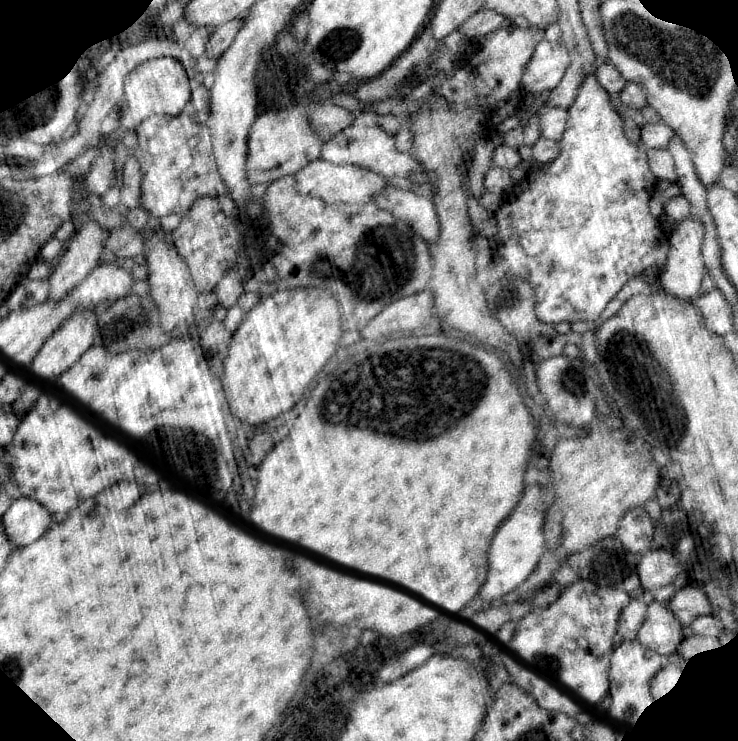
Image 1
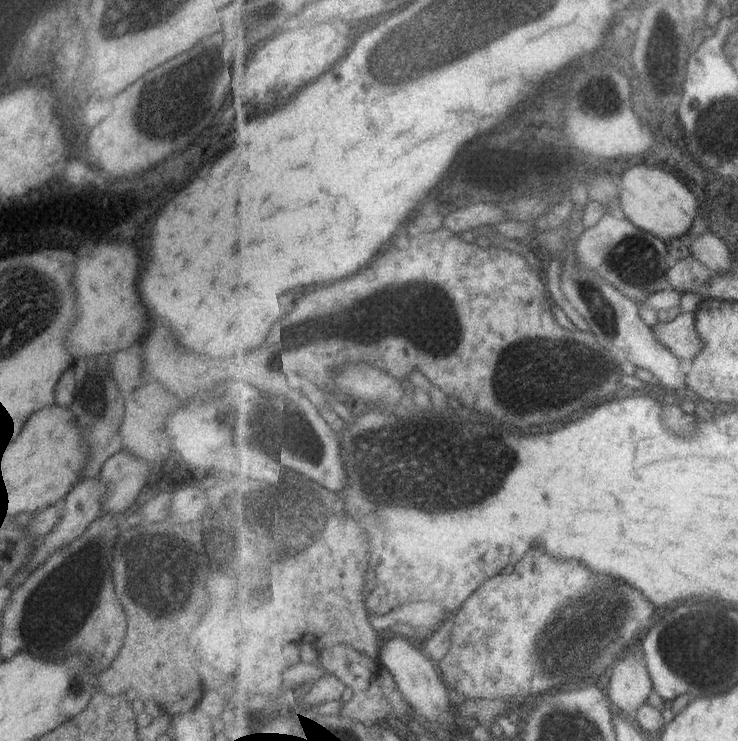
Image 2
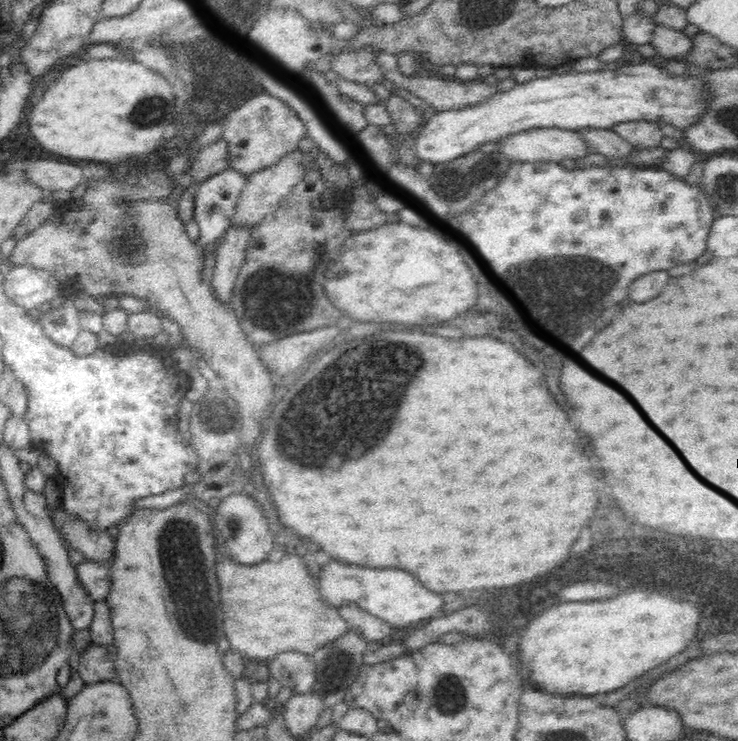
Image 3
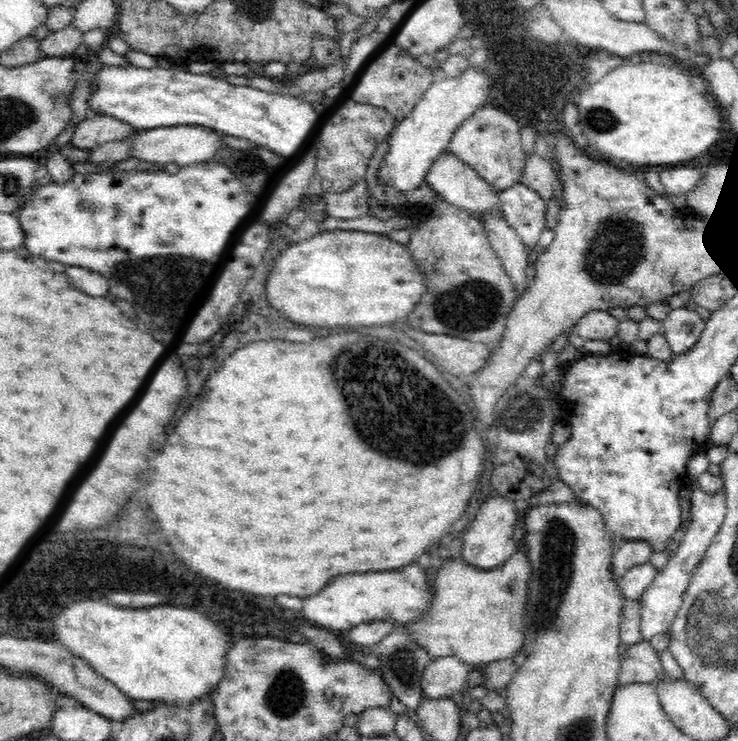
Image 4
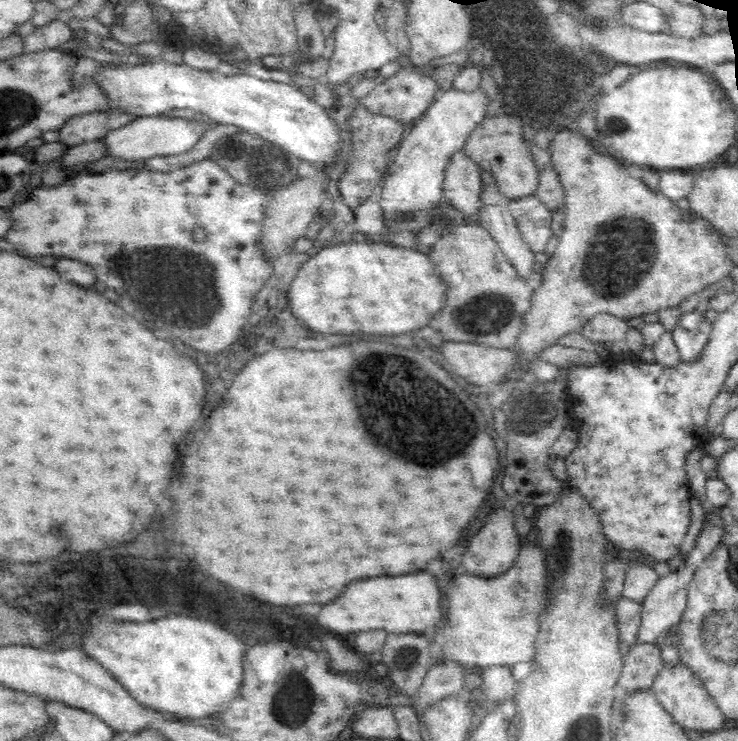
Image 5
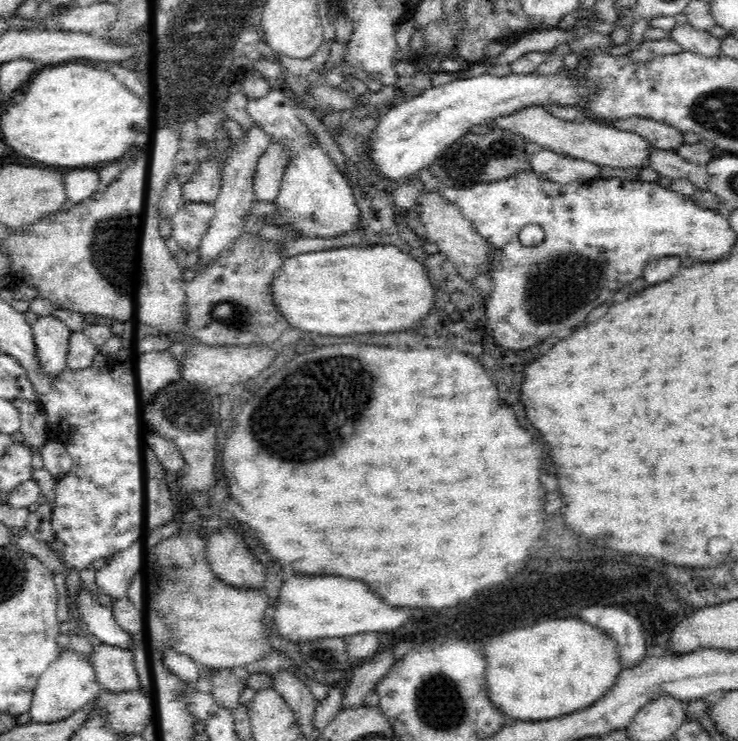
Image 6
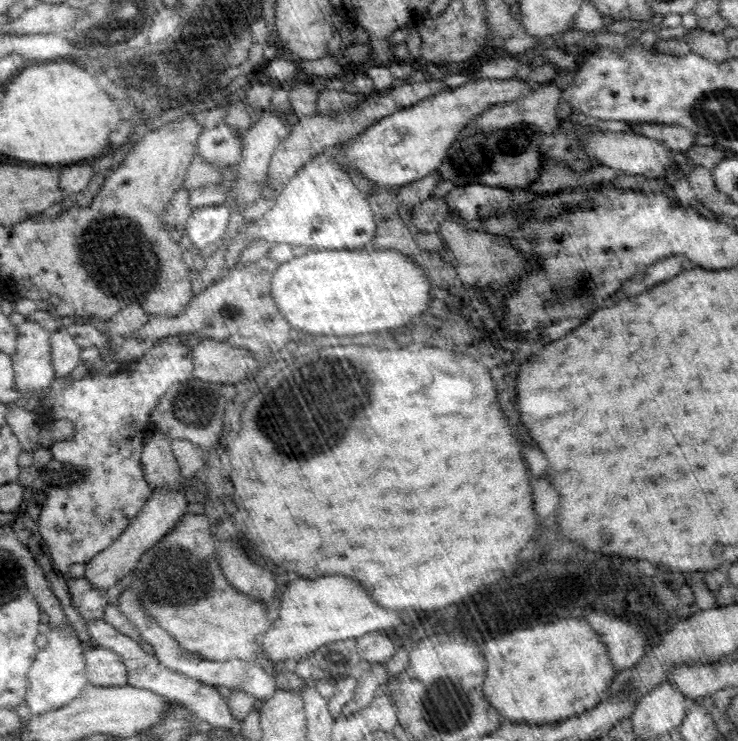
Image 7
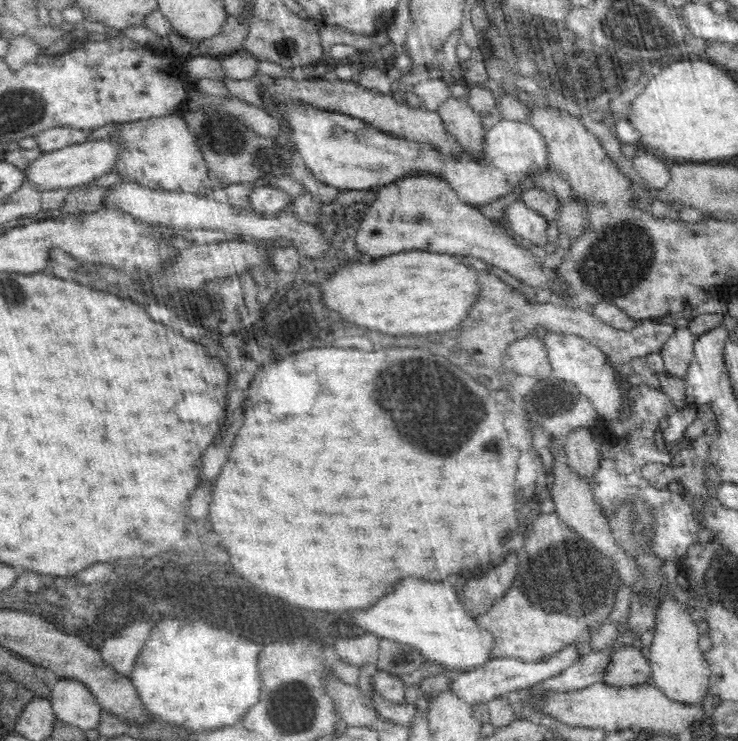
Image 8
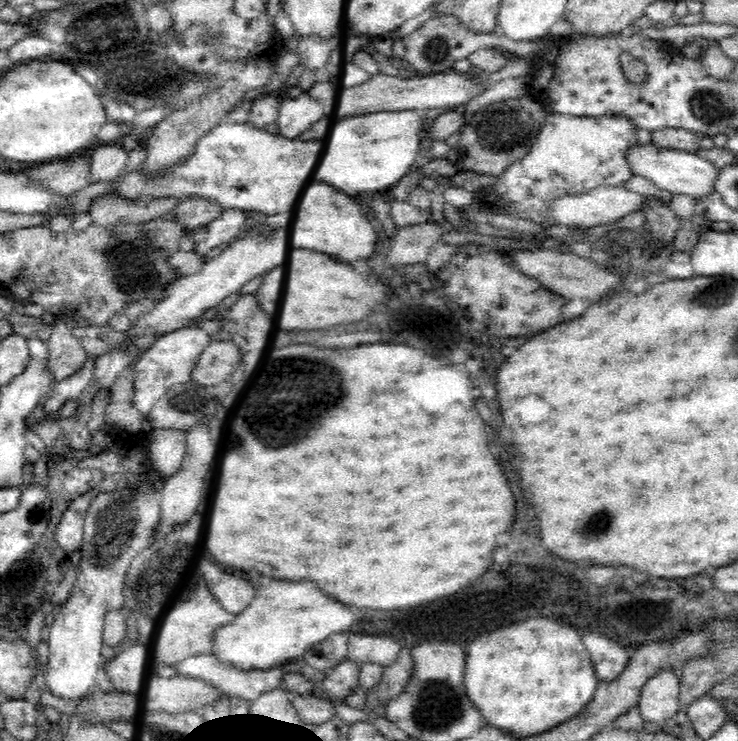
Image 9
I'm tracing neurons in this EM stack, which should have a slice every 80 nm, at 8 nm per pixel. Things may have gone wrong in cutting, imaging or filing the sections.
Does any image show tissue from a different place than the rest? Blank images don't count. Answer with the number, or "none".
2

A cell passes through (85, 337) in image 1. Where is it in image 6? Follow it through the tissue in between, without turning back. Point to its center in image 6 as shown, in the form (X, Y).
(605, 146)

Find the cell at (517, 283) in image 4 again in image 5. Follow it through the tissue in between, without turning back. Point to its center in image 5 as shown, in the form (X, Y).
(493, 217)

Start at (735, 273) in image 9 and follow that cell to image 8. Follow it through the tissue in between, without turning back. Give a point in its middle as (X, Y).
(136, 249)

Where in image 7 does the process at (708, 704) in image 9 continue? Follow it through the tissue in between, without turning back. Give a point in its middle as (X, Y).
(698, 730)

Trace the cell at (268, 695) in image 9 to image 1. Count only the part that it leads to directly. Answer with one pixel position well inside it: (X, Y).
(657, 569)

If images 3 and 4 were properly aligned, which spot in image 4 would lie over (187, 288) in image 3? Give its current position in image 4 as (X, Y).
(553, 293)

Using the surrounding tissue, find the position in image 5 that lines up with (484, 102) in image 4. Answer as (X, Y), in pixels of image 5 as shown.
(493, 109)

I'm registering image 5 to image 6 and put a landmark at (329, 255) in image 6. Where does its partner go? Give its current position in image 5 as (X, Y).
(399, 255)

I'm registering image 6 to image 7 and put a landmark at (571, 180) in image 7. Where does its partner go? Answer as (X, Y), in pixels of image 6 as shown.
(566, 180)

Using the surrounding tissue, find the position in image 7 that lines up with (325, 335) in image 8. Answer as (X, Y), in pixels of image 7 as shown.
(412, 335)

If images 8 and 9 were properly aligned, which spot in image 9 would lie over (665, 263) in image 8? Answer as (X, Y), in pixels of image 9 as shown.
(82, 266)

